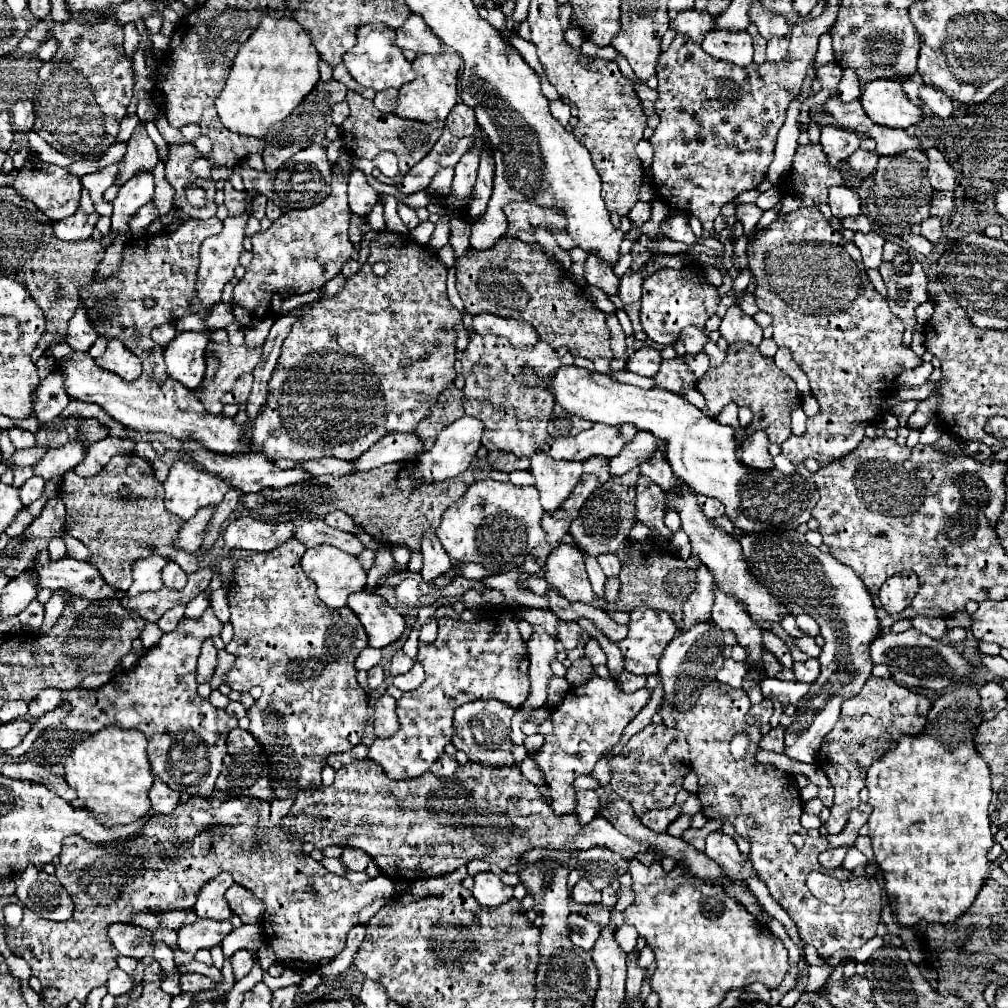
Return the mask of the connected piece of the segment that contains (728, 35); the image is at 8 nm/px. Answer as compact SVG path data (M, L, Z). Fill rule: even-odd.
M710 30L702 40L702 48L714 58L738 66L752 62L752 38L746 30Z

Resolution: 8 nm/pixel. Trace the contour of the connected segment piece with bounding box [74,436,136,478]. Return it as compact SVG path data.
M106 436L104 440L94 442L88 450L86 450L86 458L80 462L80 466L74 468L74 472L78 476L94 476L98 474L114 454L128 454L134 452L136 440L132 436L128 438L118 438L118 436Z

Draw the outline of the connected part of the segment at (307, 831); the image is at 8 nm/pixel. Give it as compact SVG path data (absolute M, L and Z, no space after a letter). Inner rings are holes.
M366 758L336 770L334 782L338 784L298 792L288 818L280 826L286 832L298 834L302 844L312 842L318 850L332 844L360 848L396 882L442 876L458 870L458 866L466 866L474 858L506 870L532 848L566 852L594 848L594 834L596 846L604 846L626 860L634 860L640 852L650 852L650 846L626 838L606 818L594 818L590 824L572 830L572 820L554 818L546 798L522 776L516 764L460 766L454 778L436 778L436 774L428 772L422 778L394 782L386 778L382 766ZM486 802L492 802L492 810L488 810Z

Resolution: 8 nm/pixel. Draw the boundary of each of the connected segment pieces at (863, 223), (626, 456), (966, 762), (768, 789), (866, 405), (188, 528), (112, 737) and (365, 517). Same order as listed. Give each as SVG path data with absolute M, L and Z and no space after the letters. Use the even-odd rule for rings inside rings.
M860 214L858 218L844 218L844 220L840 220L840 224L848 230L858 230L858 232L864 232L864 234L872 230L872 224L868 222L868 218L864 214Z
M638 432L632 442L628 442L618 456L610 460L610 474L612 476L622 476L630 472L632 468L638 468L642 462L650 460L650 454L656 450L662 450L664 442L654 438L648 432Z
M962 682L958 686L956 692L950 692L950 694L944 694L940 696L930 714L928 714L928 724L926 724L926 730L924 734L918 734L918 736L902 736L900 742L896 744L890 744L890 752L884 754L884 758L876 760L870 768L868 768L868 778L866 778L866 788L870 792L870 798L868 798L868 804L872 806L872 814L868 818L868 828L870 828L870 840L872 840L872 850L874 850L874 862L884 878L884 888L886 888L886 894L888 894L888 900L890 904L896 904L896 920L898 924L902 926L916 926L920 922L940 922L940 924L954 924L956 918L960 918L968 908L970 904L976 900L980 888L984 886L984 880L986 880L986 872L988 872L988 850L992 848L992 834L990 834L990 818L988 818L988 804L990 804L990 796L992 796L992 790L990 790L990 770L988 770L988 764L980 758L980 754L976 752L974 748L974 734L976 734L976 728L978 724L982 722L980 718L980 710L978 710L978 704L980 704L980 696L978 696L978 688L972 684L972 682Z
M714 680L702 688L700 698L688 712L676 712L676 708L662 702L660 716L666 726L682 730L688 740L690 768L698 776L698 798L704 816L722 822L730 820L736 832L750 842L750 860L754 868L772 892L772 898L796 922L800 938L826 958L840 948L850 950L852 946L862 946L868 938L876 936L882 910L882 886L876 878L854 876L850 870L836 868L830 876L834 876L844 888L846 896L842 904L828 908L828 904L816 900L808 892L806 874L810 870L820 870L818 854L828 848L828 840L806 834L802 850L796 850L790 844L788 836L800 832L800 790L792 774L782 772L772 764L758 764L752 758L752 750L756 750L756 742L762 734L756 726L744 722L744 714L750 706L750 698L742 688L732 688ZM740 732L746 732L750 738L744 760L736 760L730 754L730 740Z
M798 208L798 210L794 210L794 212L790 212L790 214L782 216L782 218L776 218L770 226L766 226L764 230L760 230L760 232L756 232L756 234L752 234L752 236L748 238L746 254L748 254L748 266L750 266L750 270L752 270L754 278L756 278L756 292L754 292L756 304L758 304L758 308L760 308L762 312L766 312L766 314L770 314L770 316L774 318L774 322L772 322L772 328L774 328L774 342L776 342L778 346L788 346L788 348L790 348L794 360L800 364L800 368L802 368L802 370L806 372L806 376L810 378L812 396L814 396L814 398L818 400L818 404L820 404L820 414L814 416L814 418L808 418L808 422L806 422L806 424L808 424L806 434L804 434L804 436L794 436L794 434L792 434L792 436L780 446L780 448L782 448L782 454L784 454L792 464L802 464L802 462L806 462L808 458L814 458L818 464L830 464L830 462L838 460L838 458L844 458L846 454L850 454L850 452L860 444L860 440L864 438L866 426L870 426L870 424L874 424L874 422L880 420L882 412L878 412L876 404L882 402L882 400L886 400L888 396L892 396L892 394L896 392L896 390L894 390L894 376L896 376L898 372L902 372L902 370L916 368L918 364L922 364L922 360L920 360L908 346L902 346L902 332L904 332L904 328L900 326L902 322L898 322L898 318L890 312L886 300L872 288L870 280L864 278L866 274L858 274L858 266L854 266L854 262L858 262L860 250L858 250L858 248L854 246L854 242L850 242L850 240L844 240L844 242L842 242L842 234L830 226L830 222L822 216L822 212L820 212L818 208Z
M202 508L198 510L198 514L194 518L190 518L190 522L186 522L182 526L182 532L178 532L178 536L174 536L174 544L178 546L178 550L186 550L186 552L198 552L202 538L204 538L204 530L208 520L212 518L214 508Z
M108 726L84 738L68 756L64 778L78 792L78 798L86 802L86 808L96 816L100 824L130 824L150 810L148 790L154 778L150 774L146 744L148 742L144 734L138 730Z
M394 462L364 474L352 474L344 478L322 476L312 482L294 484L282 490L262 490L256 494L244 494L242 502L246 508L246 516L254 516L256 520L266 522L292 522L292 518L324 518L334 510L346 512L354 524L362 526L372 538L382 544L400 544L410 552L420 550L420 538L428 528L438 528L440 518L448 506L452 506L470 484L482 478L490 478L490 470L466 470L454 480L444 480L438 484L414 486L412 480L412 462Z

